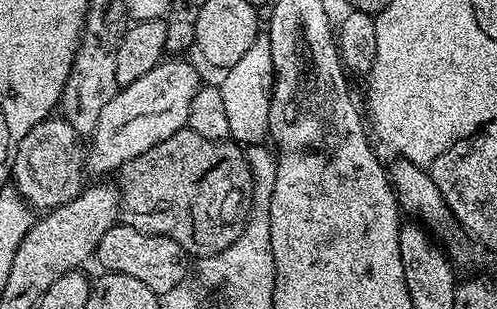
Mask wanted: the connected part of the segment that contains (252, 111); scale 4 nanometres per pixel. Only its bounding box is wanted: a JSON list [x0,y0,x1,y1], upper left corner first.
[220,37,273,145]

